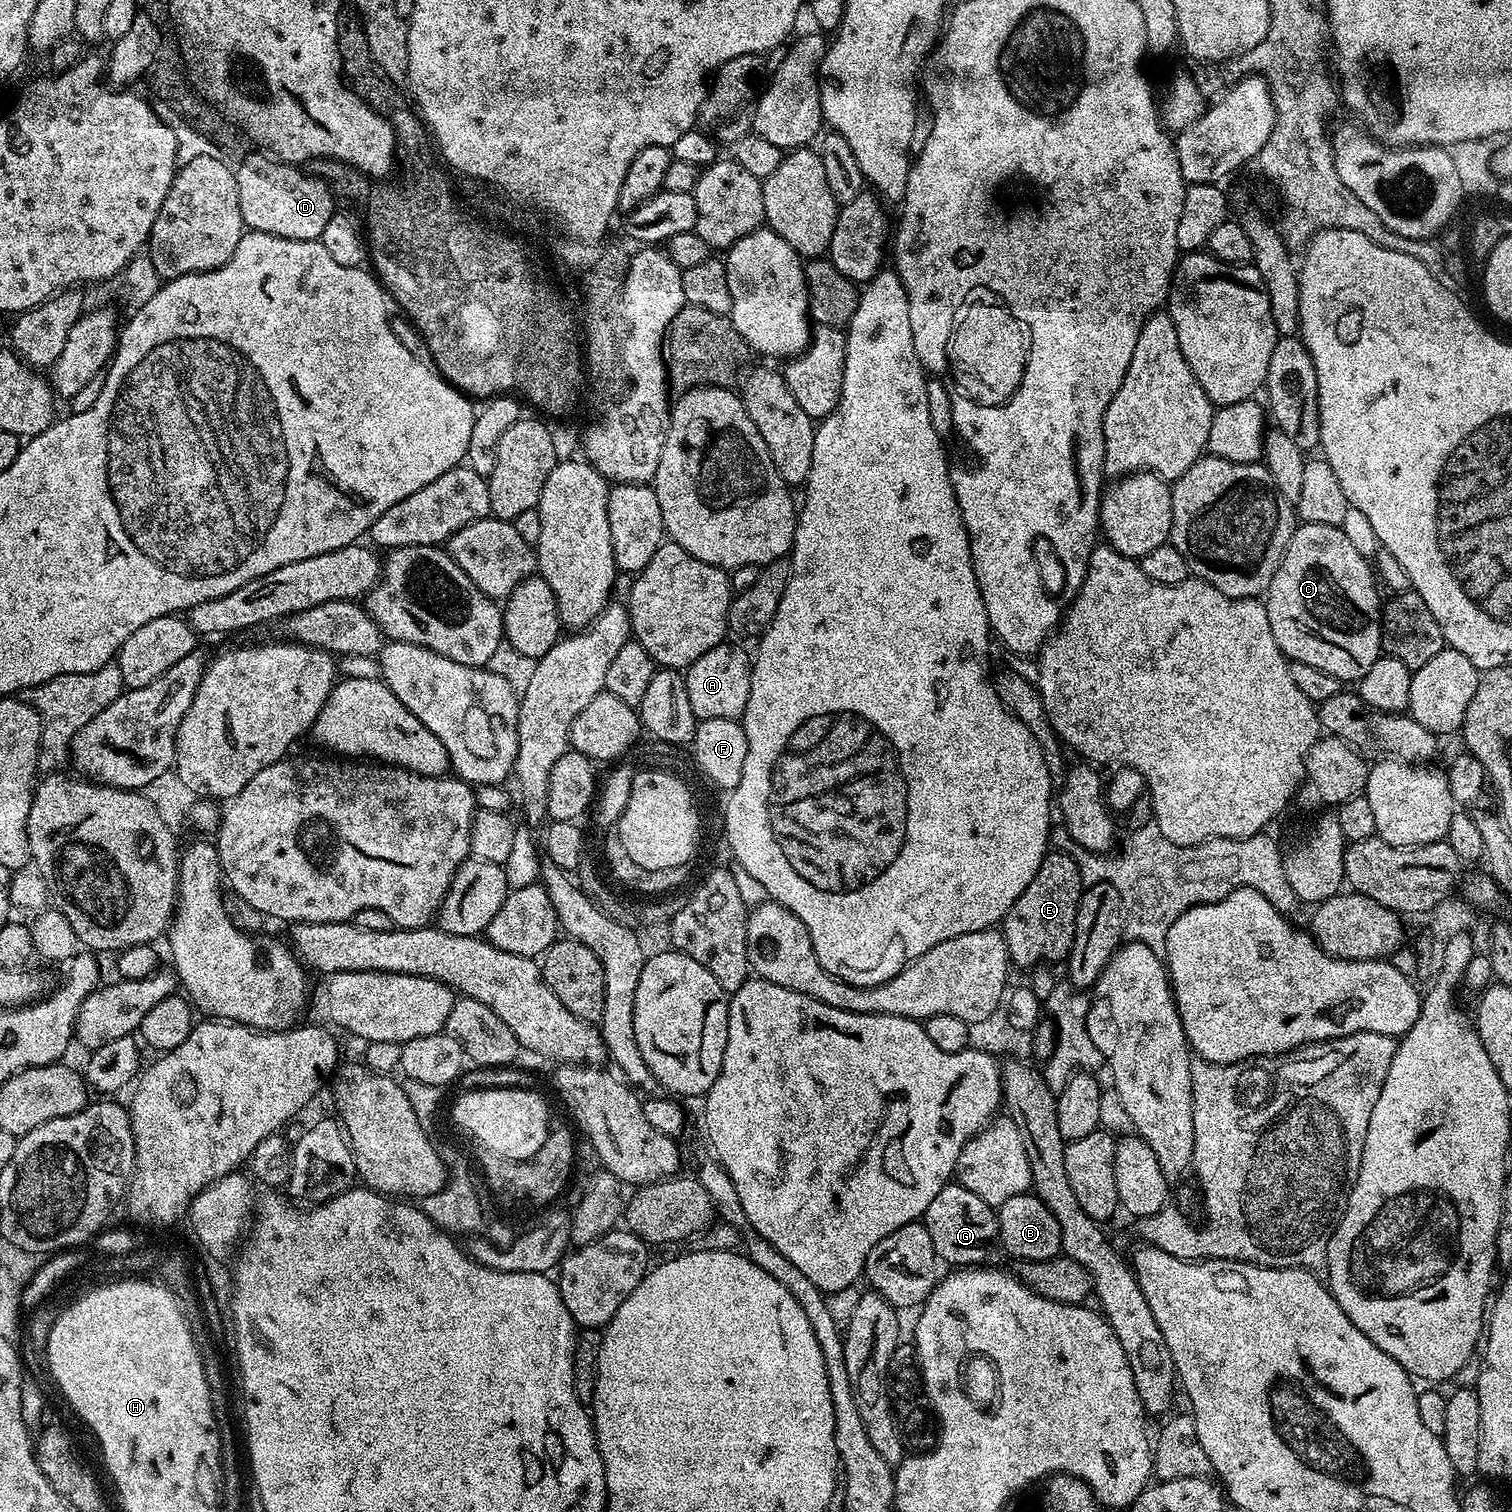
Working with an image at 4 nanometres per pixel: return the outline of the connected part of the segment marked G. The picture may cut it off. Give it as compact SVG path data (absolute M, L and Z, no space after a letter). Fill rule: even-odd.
M950 1182L930 1206L926 1206L922 1222L930 1230L930 1239L934 1241L934 1250L941 1261L948 1266L980 1266L985 1263L988 1251L998 1240L999 1222L997 1209L991 1204L982 1202L978 1194L970 1194L961 1184Z

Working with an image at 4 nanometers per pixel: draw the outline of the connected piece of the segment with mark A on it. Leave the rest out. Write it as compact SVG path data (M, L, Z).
M731 642L714 646L714 650L706 650L706 654L702 654L702 658L695 660L684 672L686 694L690 694L690 706L694 709L697 721L710 718L740 720L750 698L751 677L750 656L742 649L735 648Z

